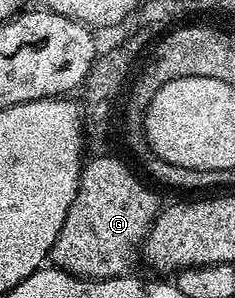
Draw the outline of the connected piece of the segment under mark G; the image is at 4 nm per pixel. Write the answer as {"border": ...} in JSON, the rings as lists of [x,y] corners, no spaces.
{"border":[[[95,155],[99,157],[95,157],[86,162],[82,166],[81,172],[79,174],[79,186],[77,187],[77,193],[75,198],[73,199],[71,206],[69,207],[69,211],[65,215],[65,223],[61,227],[61,231],[57,235],[57,239],[53,243],[53,247],[51,248],[51,255],[49,258],[50,264],[54,266],[56,269],[63,269],[67,273],[70,273],[73,277],[85,277],[88,279],[94,279],[100,281],[101,279],[105,279],[106,277],[122,277],[124,275],[130,274],[132,272],[131,269],[135,265],[135,260],[140,260],[141,257],[141,246],[144,241],[147,239],[147,233],[151,229],[151,225],[155,221],[156,217],[159,216],[161,212],[161,204],[159,205],[159,201],[155,198],[155,193],[150,189],[152,186],[148,184],[146,180],[138,172],[134,173],[133,170],[130,169],[129,166],[126,165],[125,162],[122,161],[119,157],[103,157],[107,155]]]}

